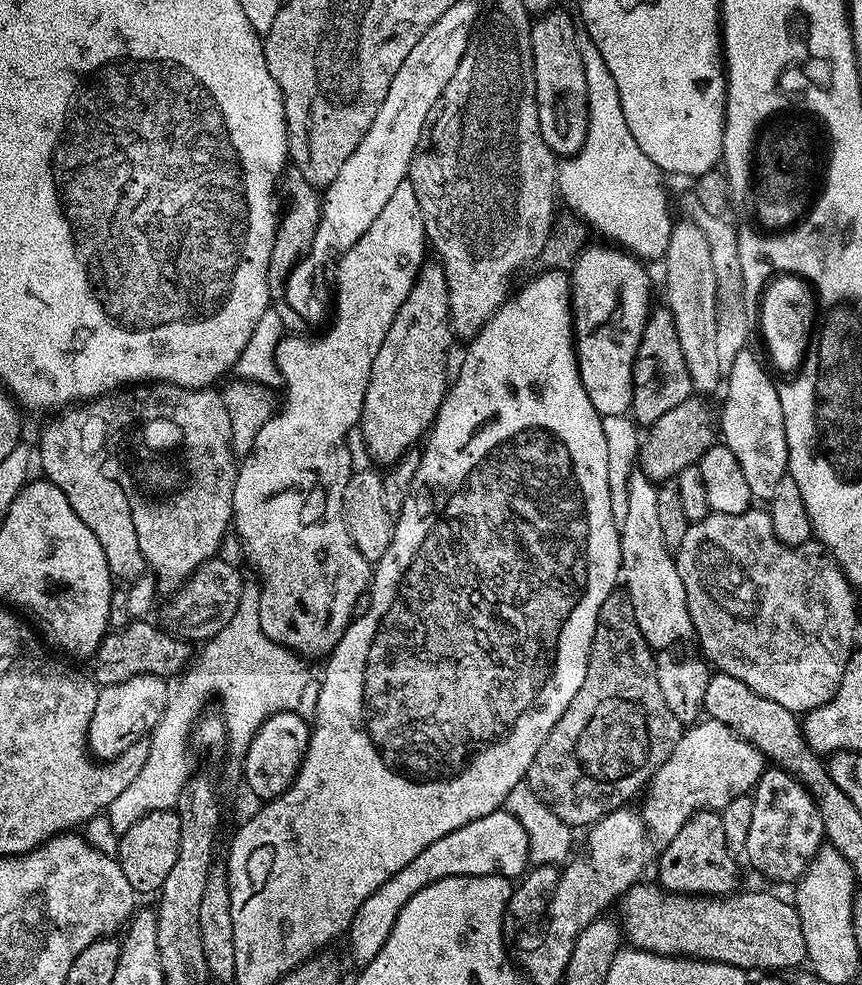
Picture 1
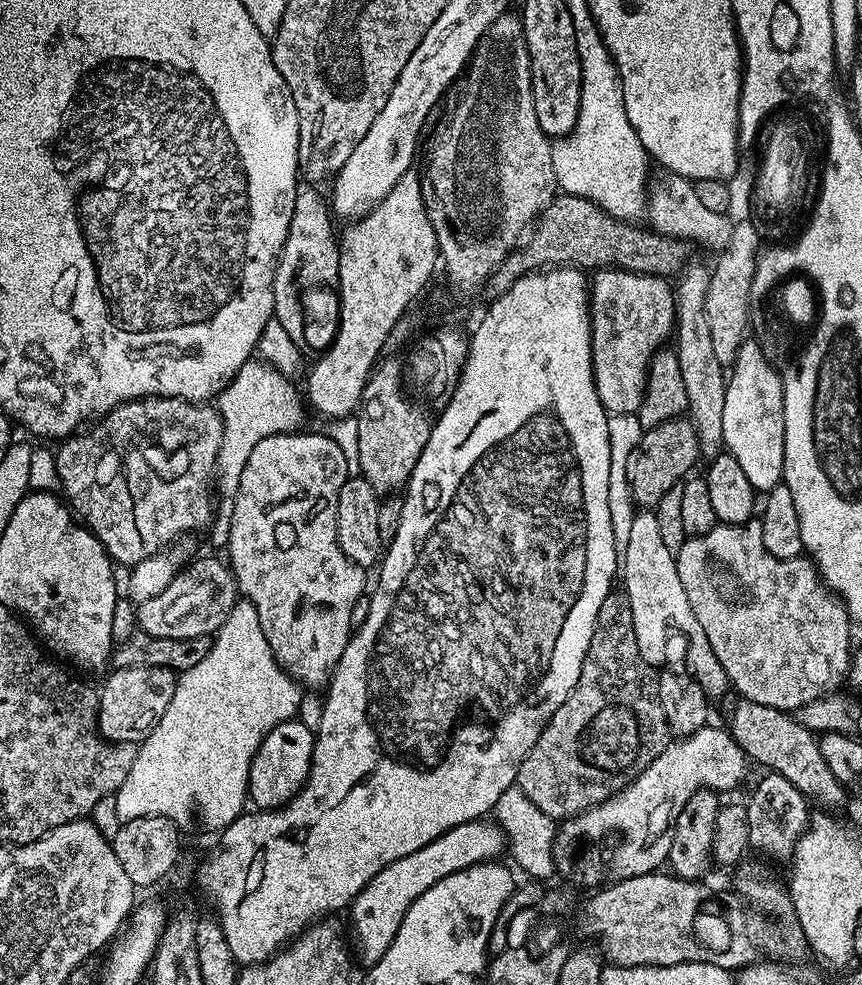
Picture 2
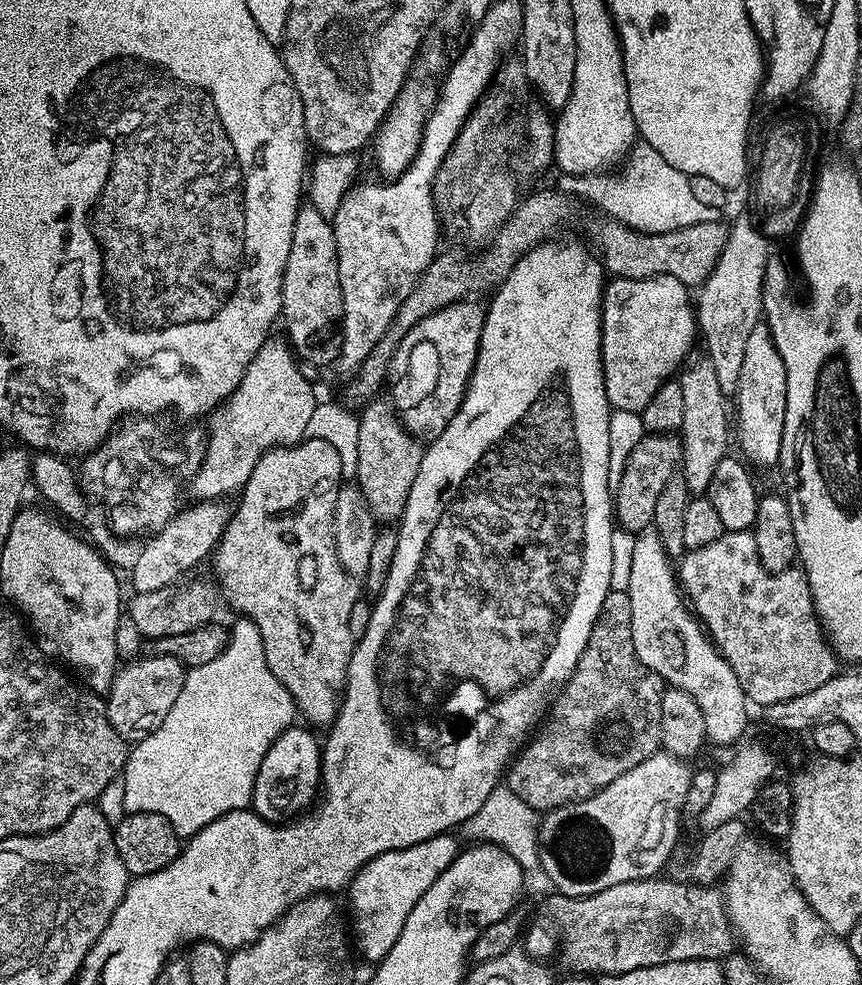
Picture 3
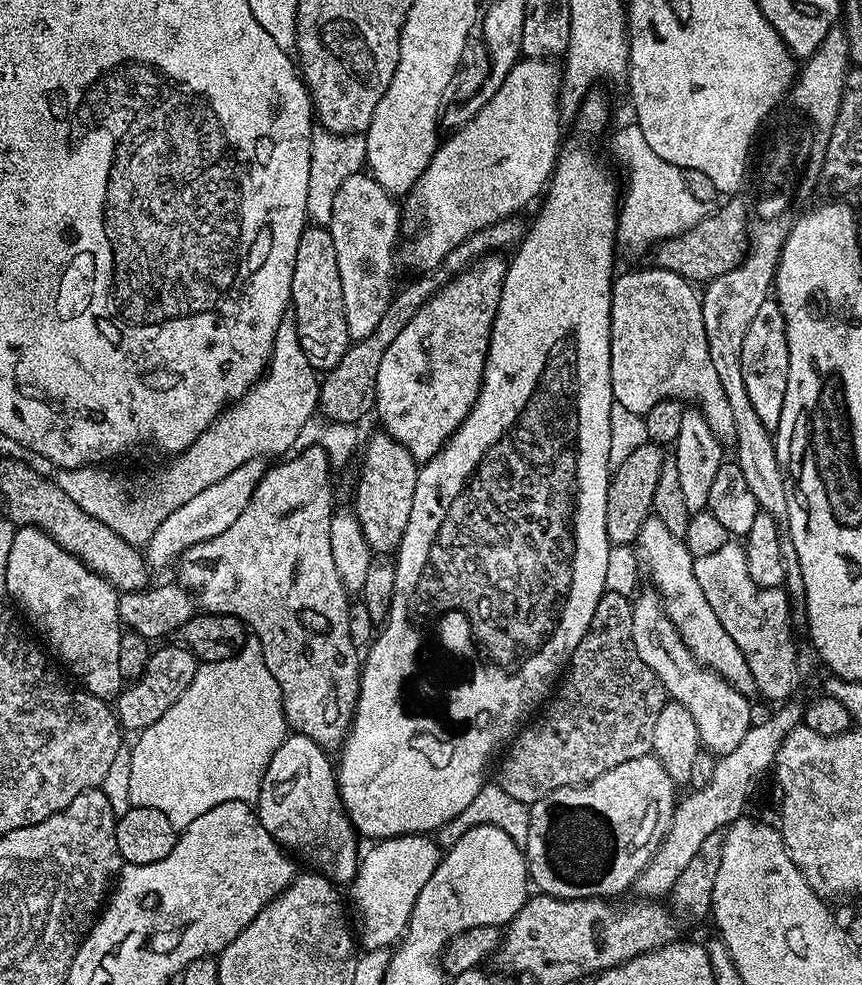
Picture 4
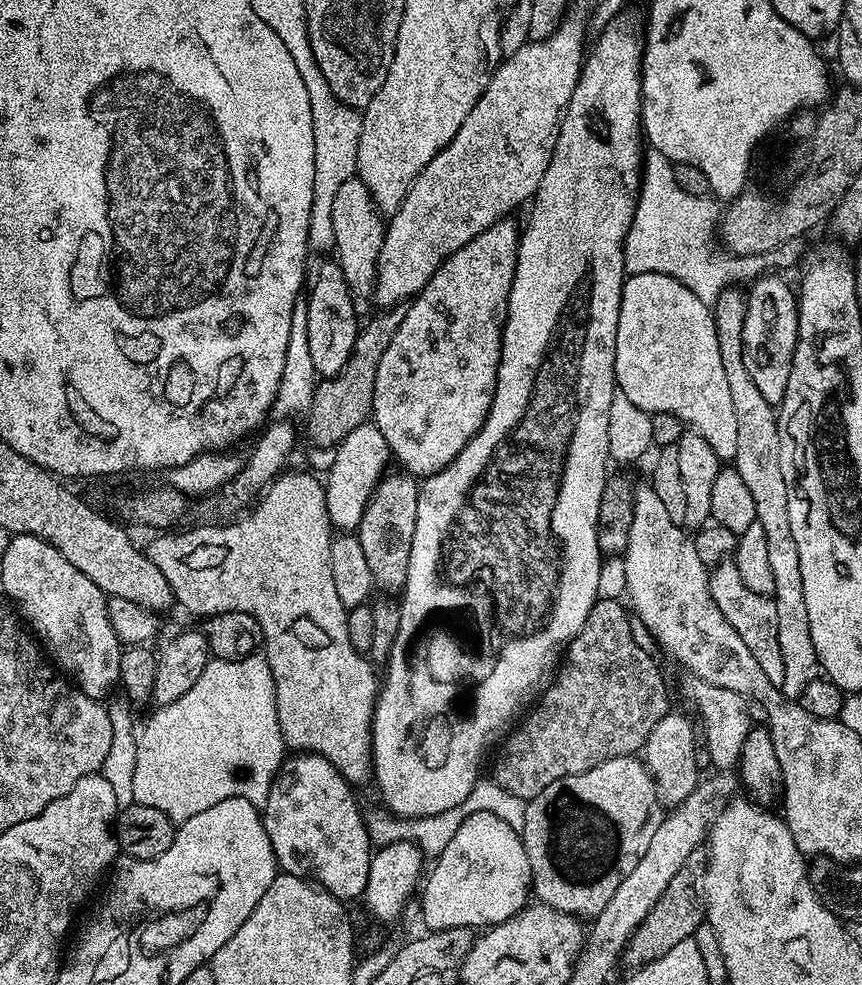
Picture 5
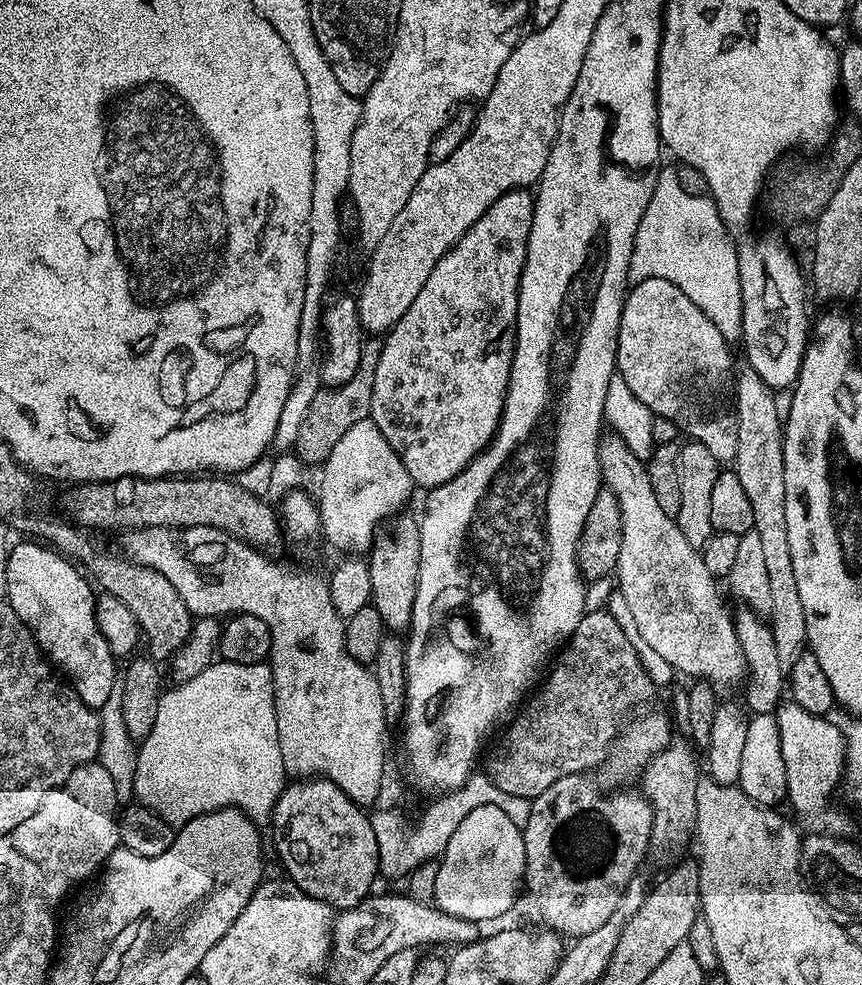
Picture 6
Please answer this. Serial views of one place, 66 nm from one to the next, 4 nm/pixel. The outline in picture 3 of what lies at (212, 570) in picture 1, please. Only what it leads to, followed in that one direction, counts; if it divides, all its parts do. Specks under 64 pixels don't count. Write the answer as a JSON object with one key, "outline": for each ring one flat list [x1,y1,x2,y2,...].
{"outline":[[190,579,170,583,162,589,150,590,149,593,137,592,132,596,132,605,127,605,126,612,130,618,134,618,135,625,144,638,155,642,163,636,186,634,190,630,201,628,215,617,212,616,216,612,216,596,218,600,218,585,215,579]]}

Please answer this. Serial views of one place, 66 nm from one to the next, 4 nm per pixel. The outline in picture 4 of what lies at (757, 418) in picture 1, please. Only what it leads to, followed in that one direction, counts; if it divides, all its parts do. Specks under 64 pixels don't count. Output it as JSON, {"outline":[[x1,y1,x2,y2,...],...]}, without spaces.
{"outline":[[769,298,758,307,742,345,742,379,762,425,774,430,782,418,782,402,786,402,786,374,790,370,790,350,786,342,786,322,775,299]]}

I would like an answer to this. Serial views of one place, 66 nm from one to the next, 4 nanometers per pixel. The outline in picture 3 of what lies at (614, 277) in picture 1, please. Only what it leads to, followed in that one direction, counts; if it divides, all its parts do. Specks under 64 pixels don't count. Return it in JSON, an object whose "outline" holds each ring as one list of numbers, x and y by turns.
{"outline":[[651,276,645,280,612,278,607,281,604,289,604,325,600,353,606,398,612,408,643,412,650,398,654,398,659,388,669,378,675,377,685,361,693,355,692,343,695,340,697,343,698,340,697,313,694,311,693,297,688,297,688,292,689,285,678,282,678,278,673,276]]}

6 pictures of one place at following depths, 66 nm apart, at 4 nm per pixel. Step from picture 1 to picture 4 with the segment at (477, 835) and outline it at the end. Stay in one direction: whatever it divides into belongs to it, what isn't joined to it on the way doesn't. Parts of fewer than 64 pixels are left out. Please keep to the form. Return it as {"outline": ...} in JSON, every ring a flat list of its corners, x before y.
{"outline":[[421,834,419,836,395,836,389,840,381,840,371,845,372,849,365,851,360,857,360,865,356,868,356,877,350,882,350,889,352,888,352,900,350,896,350,904,356,907,356,916,360,919,360,928,358,924,358,944,364,950,378,950,379,948,391,949,403,937,407,927,410,914,414,910,414,902,418,898,418,894,422,894,422,886,426,886,426,882,430,882,430,878,434,874,434,870,438,870,440,865,440,857,442,849,431,835]]}

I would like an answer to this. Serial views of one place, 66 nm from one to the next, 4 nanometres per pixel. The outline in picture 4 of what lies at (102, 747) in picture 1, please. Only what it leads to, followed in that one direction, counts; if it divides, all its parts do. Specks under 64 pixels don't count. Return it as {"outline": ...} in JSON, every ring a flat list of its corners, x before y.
{"outline":[[177,643,178,645,167,644,160,646,165,646,165,648,157,647,151,653,144,673,131,681,116,697,114,711,116,719,120,721,121,729,128,731,129,728,132,734,139,734,145,728,154,726,154,722,158,722,158,718,162,718,162,714,166,714,166,710,170,710,170,706,174,706,174,702,178,702,178,698,182,698,186,686,190,686,190,682,194,682,194,674,198,667,195,654,179,643]]}

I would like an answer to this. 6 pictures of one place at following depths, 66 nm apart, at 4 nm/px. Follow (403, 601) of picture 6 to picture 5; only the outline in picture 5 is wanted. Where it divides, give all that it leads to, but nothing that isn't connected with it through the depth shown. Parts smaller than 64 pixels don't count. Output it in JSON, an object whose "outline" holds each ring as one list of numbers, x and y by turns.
{"outline":[[403,470,395,471,389,471,373,490,358,529,360,545,366,553,375,587,384,588,380,590,388,594,399,593,406,582,410,566,410,542,414,542,414,522,418,518,420,497,417,477,409,476]]}

